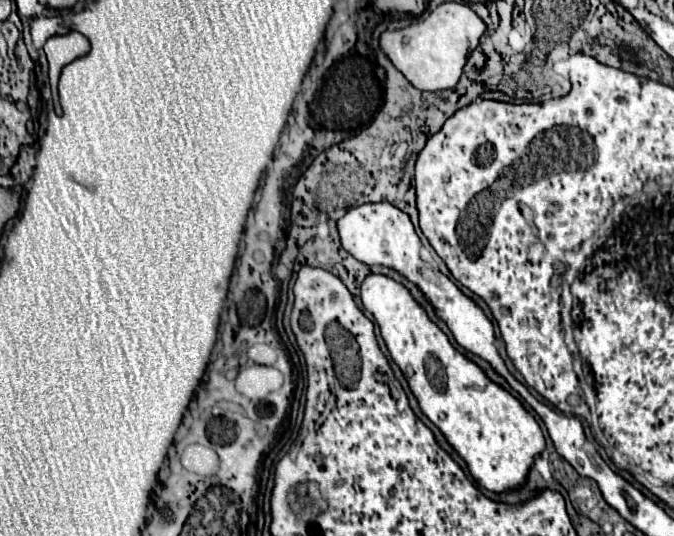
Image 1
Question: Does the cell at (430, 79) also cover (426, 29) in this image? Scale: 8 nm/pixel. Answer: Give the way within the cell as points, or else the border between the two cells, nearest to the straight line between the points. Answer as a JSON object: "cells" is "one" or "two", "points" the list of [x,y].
{"cells":"one","points":[[425,54]]}

